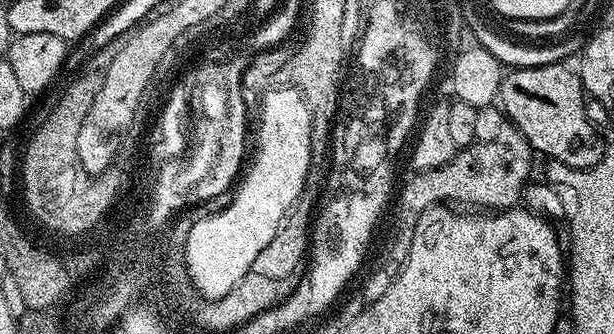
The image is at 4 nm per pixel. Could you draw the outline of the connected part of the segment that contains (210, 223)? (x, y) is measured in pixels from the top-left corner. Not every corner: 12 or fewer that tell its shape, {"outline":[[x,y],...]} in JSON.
{"outline":[[293,88],[261,104],[233,201],[202,215],[186,268],[206,301],[231,290],[302,199],[311,110]]}

